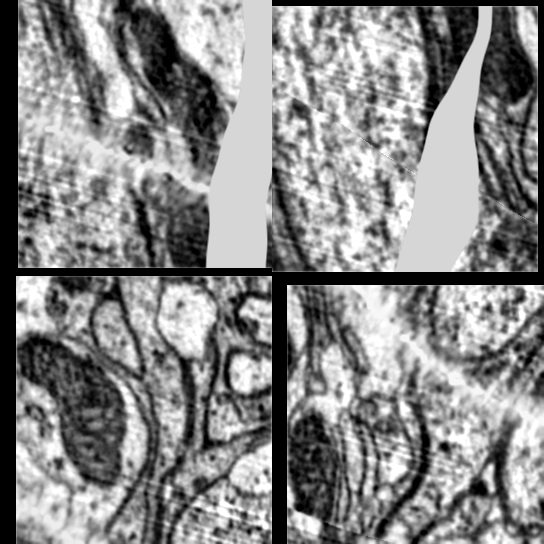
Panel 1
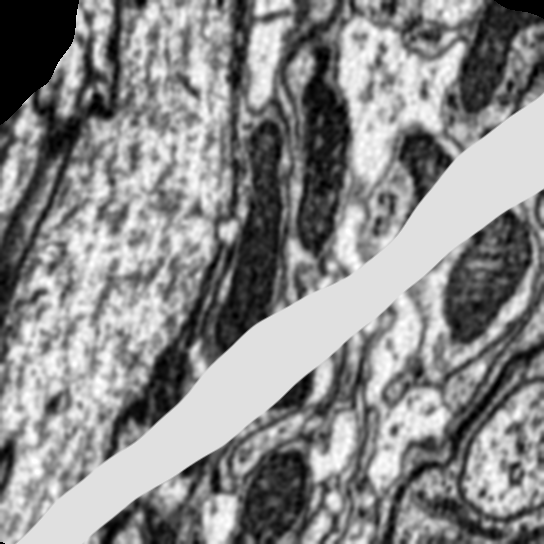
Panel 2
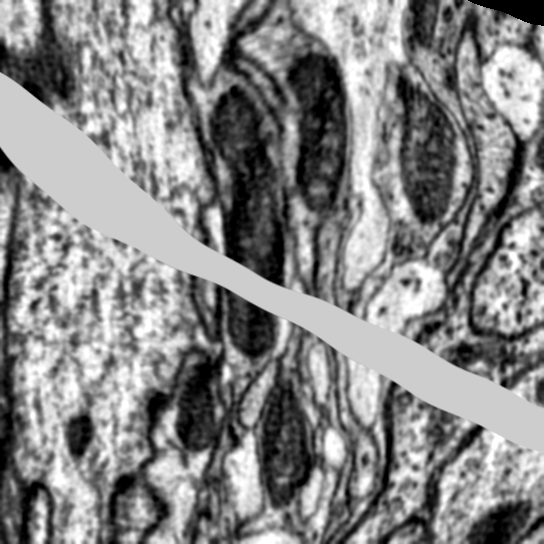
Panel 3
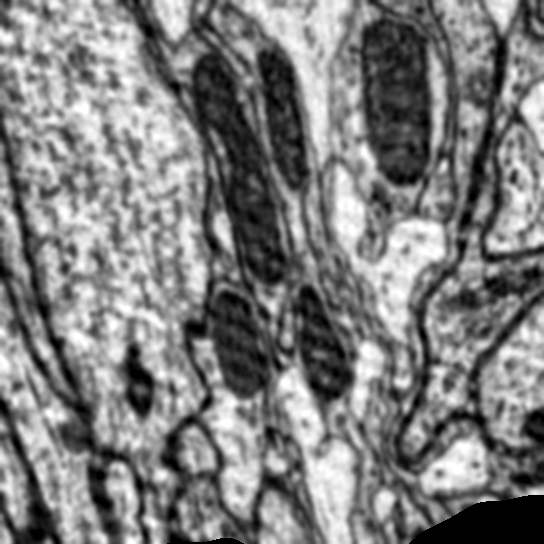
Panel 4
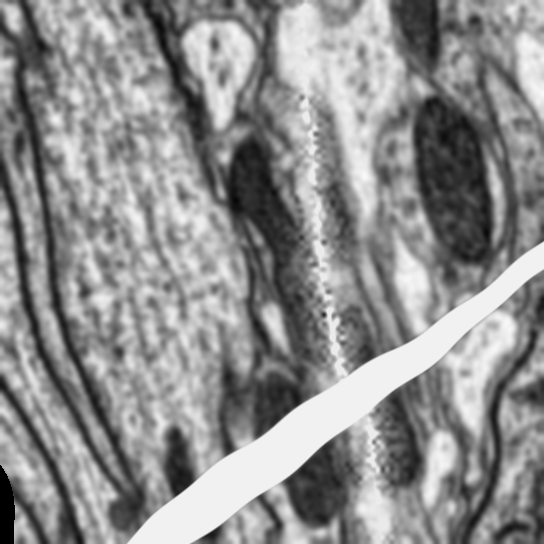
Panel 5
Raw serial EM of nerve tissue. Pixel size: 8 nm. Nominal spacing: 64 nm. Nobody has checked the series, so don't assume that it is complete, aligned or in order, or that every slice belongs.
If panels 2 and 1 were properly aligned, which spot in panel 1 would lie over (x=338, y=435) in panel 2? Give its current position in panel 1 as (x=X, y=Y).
(x=331, y=372)

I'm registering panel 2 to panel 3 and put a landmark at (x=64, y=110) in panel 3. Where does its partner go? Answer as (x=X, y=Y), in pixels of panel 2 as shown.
(x=103, y=106)

